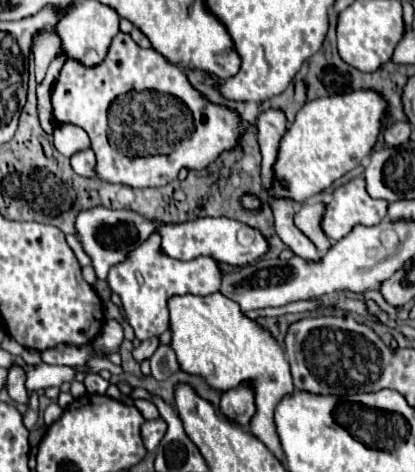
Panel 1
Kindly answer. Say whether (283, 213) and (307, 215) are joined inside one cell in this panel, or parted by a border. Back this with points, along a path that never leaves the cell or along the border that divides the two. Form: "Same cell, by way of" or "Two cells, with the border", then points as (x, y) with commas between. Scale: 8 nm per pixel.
Two cells, with the border (296, 208), (293, 219), (296, 228), (299, 228), (300, 232), (303, 232), (304, 236), (307, 236), (312, 241), (312, 244), (316, 245), (321, 255)

